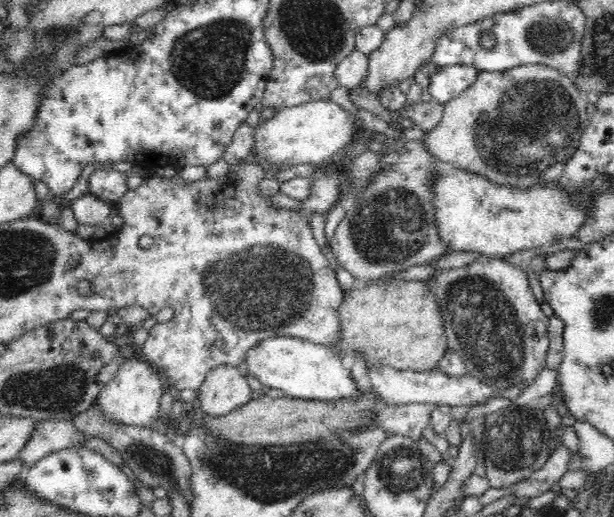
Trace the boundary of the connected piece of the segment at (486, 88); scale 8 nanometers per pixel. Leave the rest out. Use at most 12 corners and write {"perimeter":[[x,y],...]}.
{"perimeter":[[542,63],[479,71],[417,142],[497,185],[557,181],[585,93]]}

